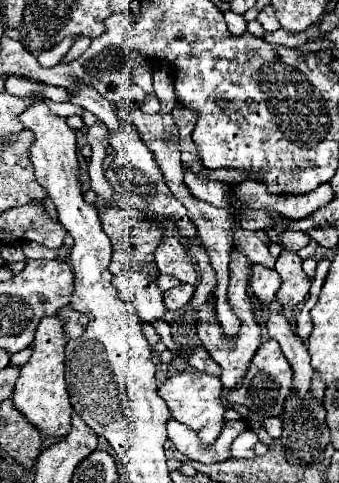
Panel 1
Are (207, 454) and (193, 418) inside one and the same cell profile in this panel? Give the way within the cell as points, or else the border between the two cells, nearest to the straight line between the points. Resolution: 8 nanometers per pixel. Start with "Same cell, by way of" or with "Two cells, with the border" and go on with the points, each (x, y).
Two cells, with the border (171, 419), (176, 420), (180, 424), (185, 424), (198, 434), (204, 444), (211, 445)

